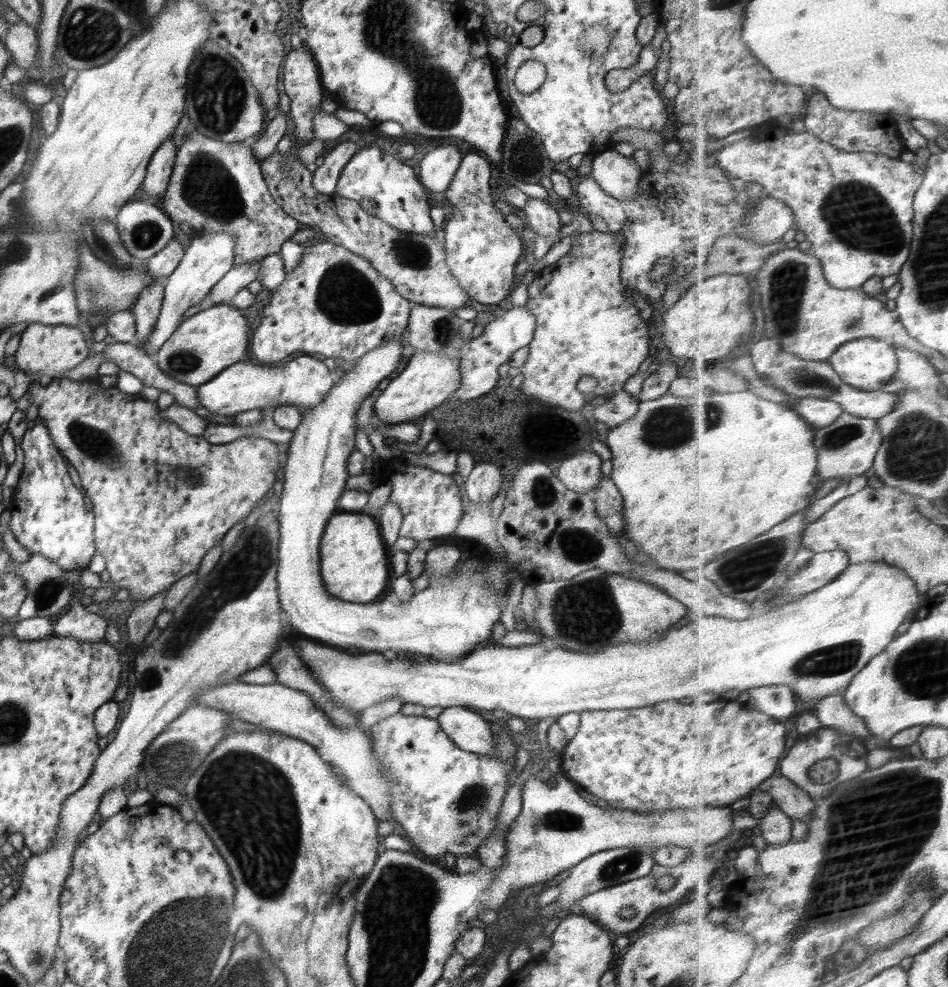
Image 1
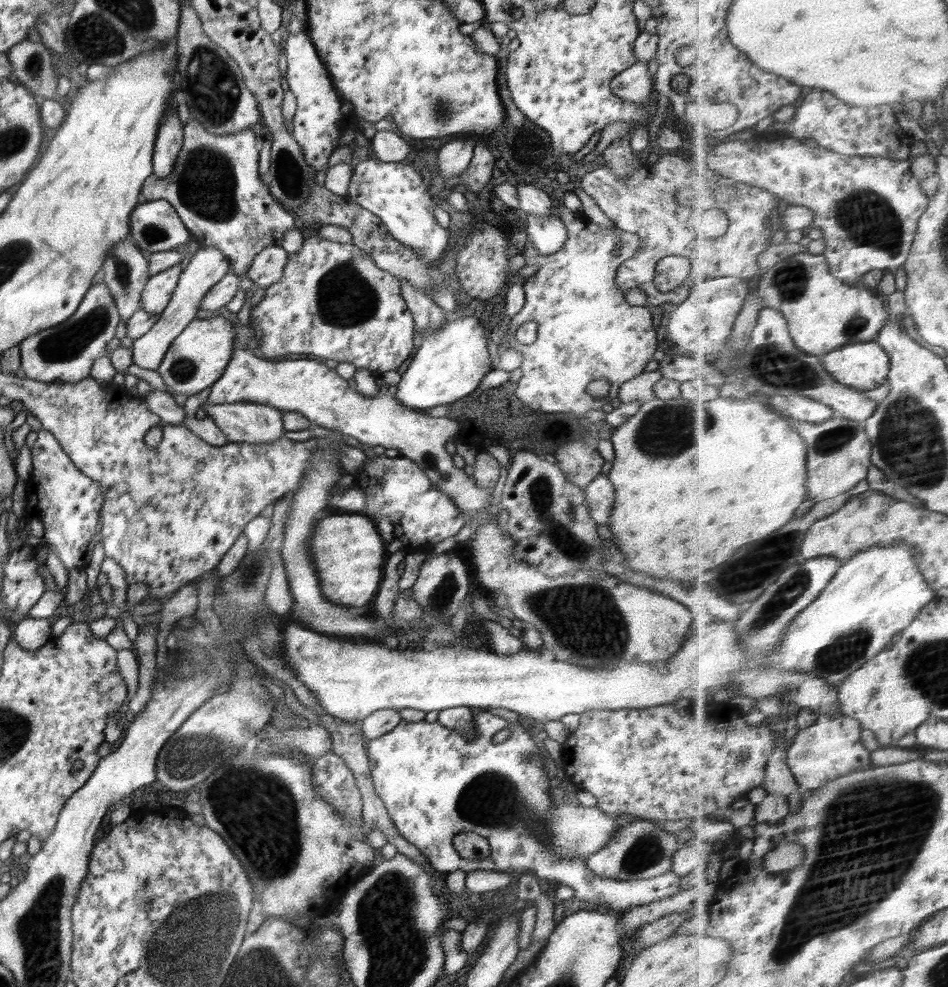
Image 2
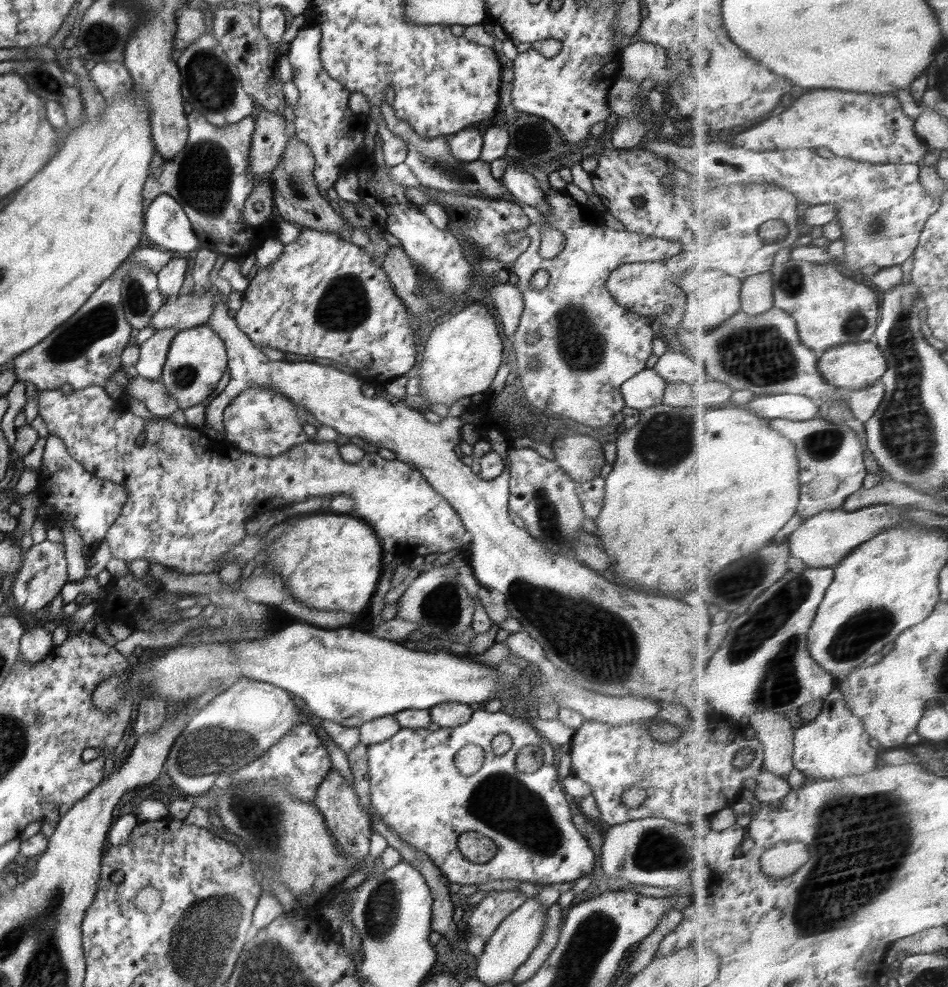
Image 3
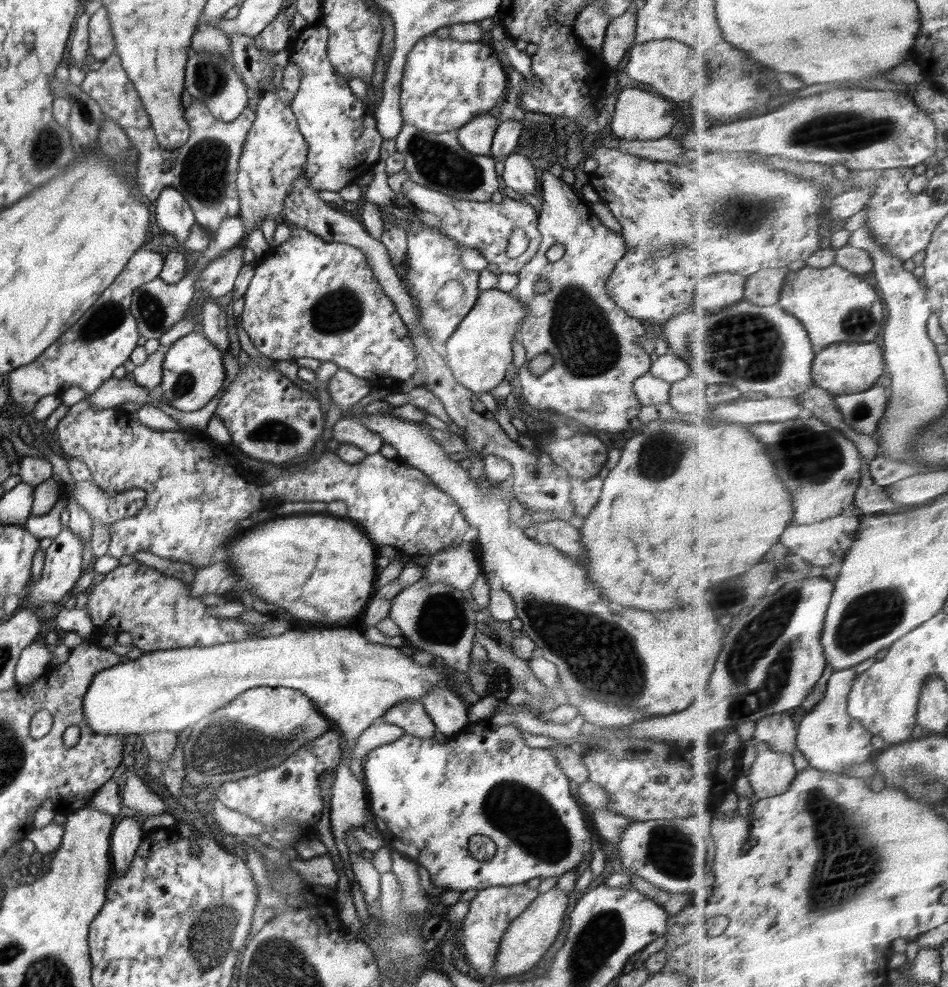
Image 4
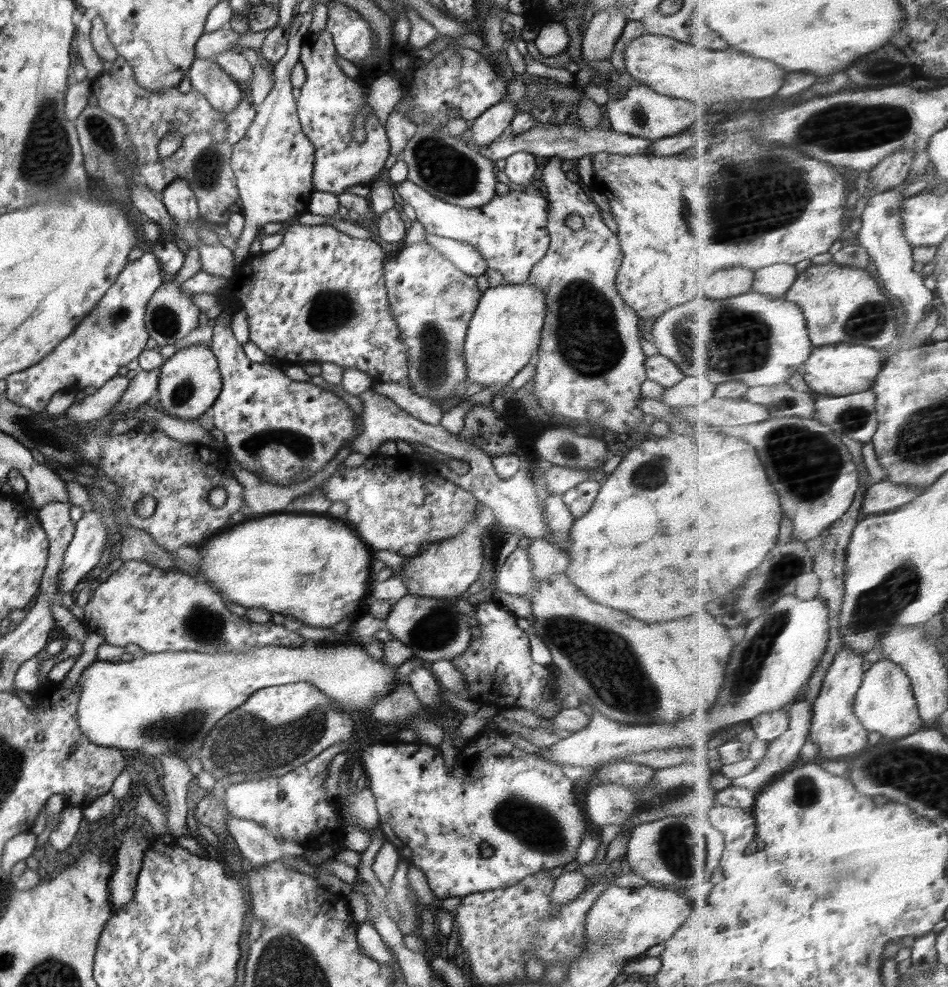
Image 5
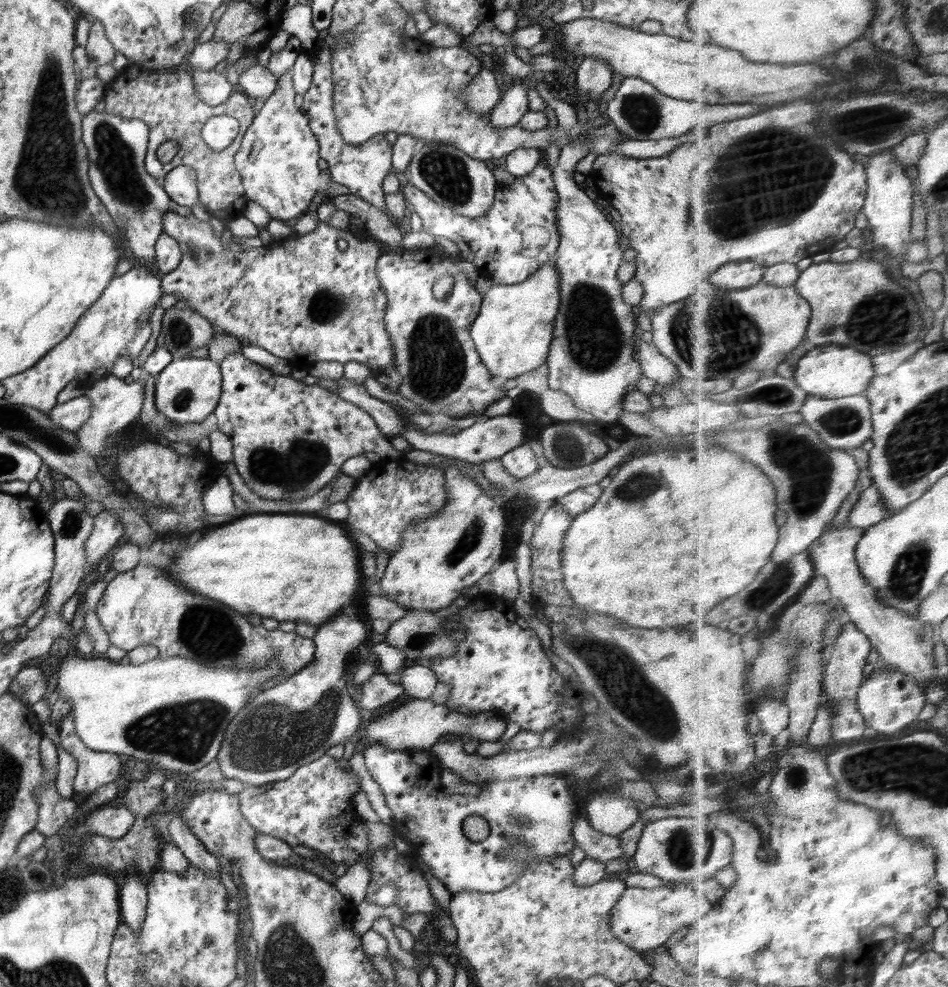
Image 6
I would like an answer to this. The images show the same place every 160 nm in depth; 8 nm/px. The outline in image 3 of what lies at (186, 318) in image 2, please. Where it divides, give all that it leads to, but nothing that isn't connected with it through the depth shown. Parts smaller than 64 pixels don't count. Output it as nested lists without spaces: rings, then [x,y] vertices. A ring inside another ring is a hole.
[[[158,329],[150,339],[139,345],[139,359],[135,364],[136,372],[150,381],[160,381],[171,340],[178,329]]]

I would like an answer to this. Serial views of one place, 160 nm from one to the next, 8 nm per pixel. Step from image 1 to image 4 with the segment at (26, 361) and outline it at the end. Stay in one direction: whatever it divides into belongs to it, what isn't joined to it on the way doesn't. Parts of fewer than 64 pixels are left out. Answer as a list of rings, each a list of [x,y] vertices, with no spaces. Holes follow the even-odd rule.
[[[150,248],[136,251],[124,271],[120,272],[112,285],[102,292],[100,298],[72,327],[46,348],[34,362],[16,368],[5,376],[9,395],[16,404],[23,406],[23,412],[32,413],[41,396],[61,395],[74,386],[91,396],[106,380],[113,377],[112,372],[129,359],[141,336],[136,320],[130,314],[131,292],[157,278],[163,265],[164,255],[153,252]]]

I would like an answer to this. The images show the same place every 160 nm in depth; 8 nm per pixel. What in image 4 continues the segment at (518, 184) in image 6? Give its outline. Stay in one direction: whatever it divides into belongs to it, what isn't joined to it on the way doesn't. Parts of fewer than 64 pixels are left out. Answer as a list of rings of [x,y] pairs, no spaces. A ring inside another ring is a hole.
[[[410,179],[402,184],[404,198],[408,200],[415,211],[432,212],[440,218],[441,225],[438,232],[454,239],[458,244],[472,248],[480,252],[488,263],[498,266],[498,273],[518,275],[524,265],[532,260],[538,251],[541,243],[541,232],[538,230],[538,215],[534,207],[528,201],[521,201],[520,198],[506,198],[499,204],[493,201],[478,202],[477,200],[456,200],[447,194],[442,194],[437,190],[430,190],[422,184],[412,182]],[[520,228],[529,238],[528,250],[522,253],[519,258],[508,258],[506,248],[508,238],[512,230]]]

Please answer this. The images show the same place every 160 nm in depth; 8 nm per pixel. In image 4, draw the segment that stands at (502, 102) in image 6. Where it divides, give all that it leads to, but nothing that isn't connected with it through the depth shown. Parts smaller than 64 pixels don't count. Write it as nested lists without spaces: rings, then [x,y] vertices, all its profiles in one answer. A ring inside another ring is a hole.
[[[496,111],[475,116],[455,131],[461,147],[473,155],[488,155],[500,120]]]

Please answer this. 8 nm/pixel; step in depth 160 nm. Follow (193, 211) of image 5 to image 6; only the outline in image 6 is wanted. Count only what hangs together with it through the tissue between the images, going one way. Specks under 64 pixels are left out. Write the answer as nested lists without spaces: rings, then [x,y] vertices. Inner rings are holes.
[[[180,165],[166,174],[164,190],[174,203],[189,209],[199,200],[196,171],[192,167]]]

